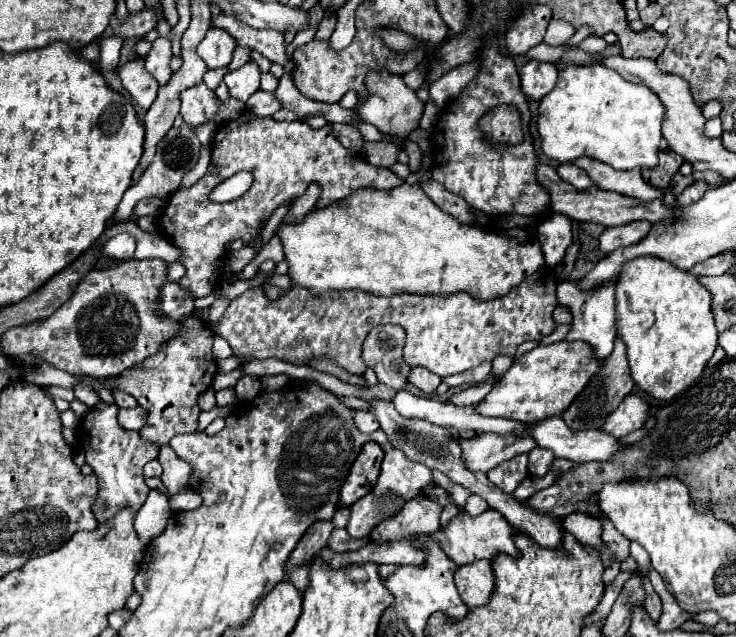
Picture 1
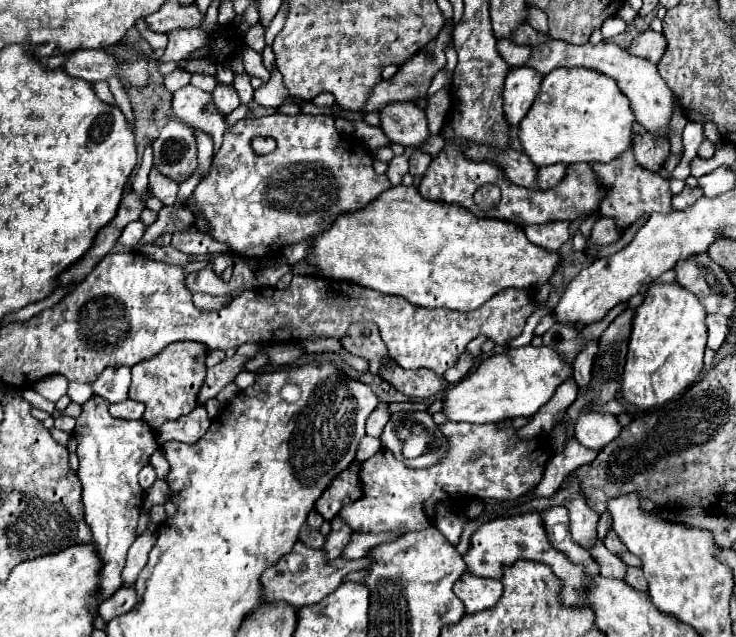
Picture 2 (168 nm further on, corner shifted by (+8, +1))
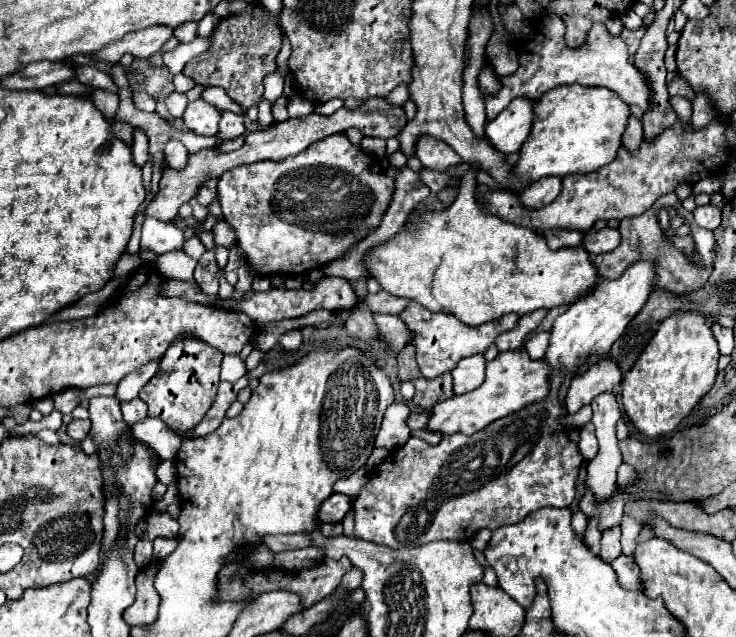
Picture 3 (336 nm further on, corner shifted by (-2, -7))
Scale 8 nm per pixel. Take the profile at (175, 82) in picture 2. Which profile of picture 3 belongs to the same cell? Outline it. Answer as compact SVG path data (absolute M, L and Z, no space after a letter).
M170 93L168 99L166 99L166 107L168 111L174 115L174 117L182 117L184 111L186 111L186 105L188 105L188 97L184 93Z

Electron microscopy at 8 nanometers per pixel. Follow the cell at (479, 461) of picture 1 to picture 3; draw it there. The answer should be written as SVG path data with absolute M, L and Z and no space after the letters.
M604 359L596 365L592 365L584 375L574 377L566 395L566 407L568 413L576 413L584 405L588 405L600 391L612 391L614 385L622 381L622 375L610 359Z

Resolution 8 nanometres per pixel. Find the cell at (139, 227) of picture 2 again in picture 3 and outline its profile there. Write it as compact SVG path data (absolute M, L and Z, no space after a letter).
M144 219L140 247L150 249L156 255L182 249L184 245L184 231L174 227L172 223L164 223L158 219Z

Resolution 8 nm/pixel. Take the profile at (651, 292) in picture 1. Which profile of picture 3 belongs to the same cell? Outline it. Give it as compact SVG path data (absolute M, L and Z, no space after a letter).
M676 311L664 319L632 371L622 381L622 405L634 427L648 437L674 431L710 391L716 377L718 357L718 343L704 315Z

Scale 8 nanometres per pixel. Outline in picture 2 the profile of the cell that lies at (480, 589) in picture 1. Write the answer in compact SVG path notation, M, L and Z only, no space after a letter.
M464 573L454 583L454 593L466 605L466 613L478 613L498 603L502 597L502 583L498 579L484 579L472 573Z

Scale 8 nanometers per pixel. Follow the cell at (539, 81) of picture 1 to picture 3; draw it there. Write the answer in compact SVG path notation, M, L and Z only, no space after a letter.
M516 97L494 121L486 123L488 141L504 155L516 153L530 135L534 105L536 101L528 97Z

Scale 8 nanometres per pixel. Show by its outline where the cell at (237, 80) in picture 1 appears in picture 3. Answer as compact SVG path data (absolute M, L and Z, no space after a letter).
M222 111L220 131L218 131L218 137L220 137L222 141L236 139L236 137L238 137L238 135L242 135L244 131L246 131L246 125L244 125L244 115L242 115L242 113Z

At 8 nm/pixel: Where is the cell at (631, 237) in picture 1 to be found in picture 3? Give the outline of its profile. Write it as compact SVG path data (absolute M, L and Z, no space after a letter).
M604 227L602 231L586 231L584 233L584 241L582 245L586 247L588 253L600 255L600 253L610 253L612 249L616 249L620 245L620 231L618 229L610 229Z

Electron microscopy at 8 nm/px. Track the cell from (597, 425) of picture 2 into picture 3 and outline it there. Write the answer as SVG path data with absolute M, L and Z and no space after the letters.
M586 423L582 429L580 429L580 443L578 443L578 449L582 453L584 459L594 459L598 455L598 439L594 435L594 427L592 423Z

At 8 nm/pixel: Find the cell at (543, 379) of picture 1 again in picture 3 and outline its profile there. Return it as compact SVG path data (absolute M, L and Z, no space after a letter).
M526 349L500 353L494 361L488 361L486 379L478 389L464 395L454 395L452 399L440 401L436 403L436 407L432 407L428 429L440 431L442 435L452 435L456 431L462 431L464 435L474 435L496 419L508 417L532 403L546 399L550 395L550 375L552 367L544 359L530 359Z

